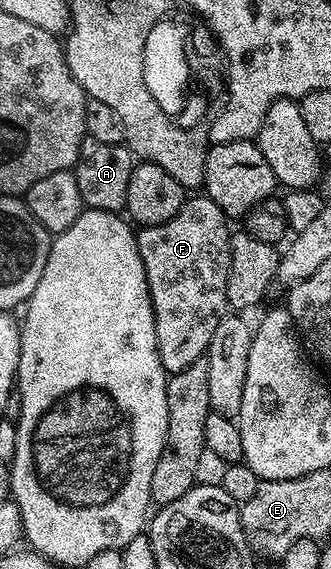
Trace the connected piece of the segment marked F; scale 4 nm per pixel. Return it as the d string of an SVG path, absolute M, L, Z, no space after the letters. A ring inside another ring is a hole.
M195 194L169 218L169 222L149 224L137 232L139 253L145 266L151 301L157 326L157 348L161 366L168 374L189 370L189 366L200 363L206 357L209 342L213 342L213 330L217 322L228 315L226 284L230 274L232 226L229 217L206 194Z

